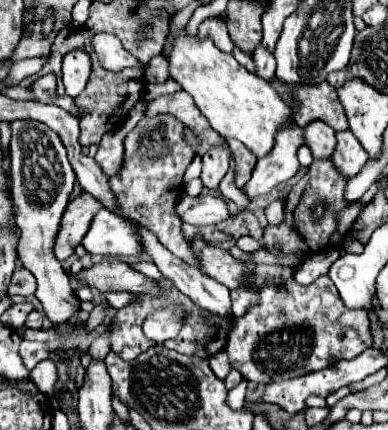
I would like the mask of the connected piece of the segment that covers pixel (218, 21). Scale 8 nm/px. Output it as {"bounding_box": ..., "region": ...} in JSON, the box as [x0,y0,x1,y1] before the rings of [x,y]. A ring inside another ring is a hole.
{"bounding_box":[198,16,234,52],"region":[[[222,16],[206,18],[206,20],[200,24],[198,34],[200,34],[202,38],[212,38],[214,44],[216,44],[222,52],[232,52],[232,48],[234,48],[234,44],[230,42],[228,30],[226,30],[226,20],[224,20]]]}

